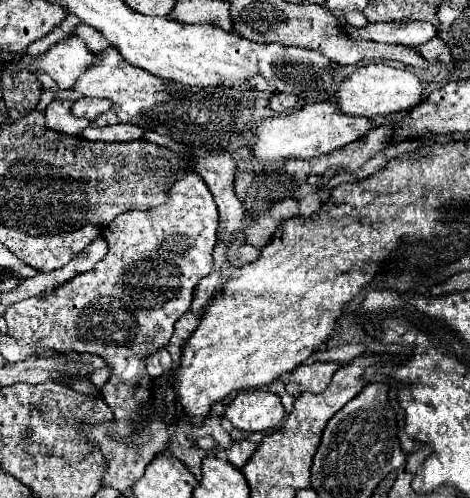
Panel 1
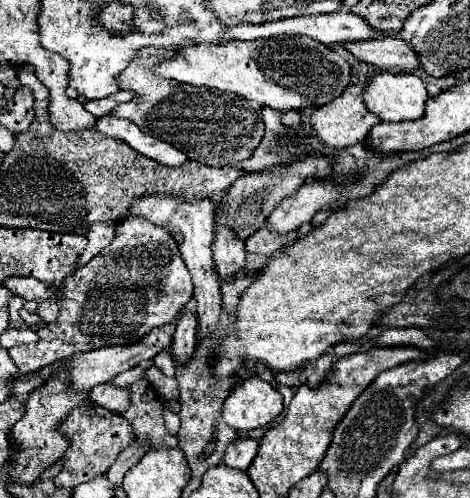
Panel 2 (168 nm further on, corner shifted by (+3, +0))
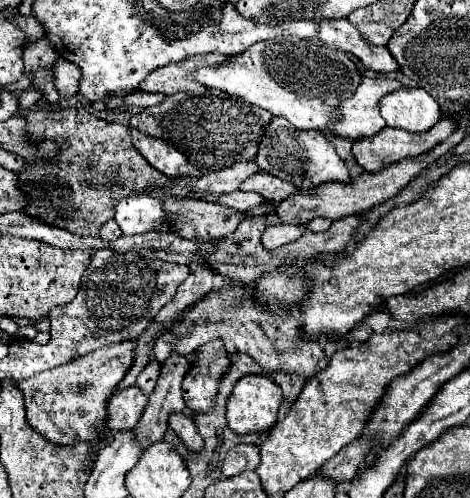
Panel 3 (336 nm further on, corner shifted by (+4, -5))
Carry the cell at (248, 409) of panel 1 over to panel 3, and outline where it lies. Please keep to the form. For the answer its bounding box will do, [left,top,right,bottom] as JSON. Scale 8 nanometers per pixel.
[226,374,282,434]

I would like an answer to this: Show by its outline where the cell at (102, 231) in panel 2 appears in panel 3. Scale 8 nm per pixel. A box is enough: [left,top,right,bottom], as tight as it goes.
[100,220,122,242]

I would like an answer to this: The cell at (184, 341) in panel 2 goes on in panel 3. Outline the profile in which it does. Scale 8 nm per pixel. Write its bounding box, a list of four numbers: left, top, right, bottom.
[136,354,190,448]

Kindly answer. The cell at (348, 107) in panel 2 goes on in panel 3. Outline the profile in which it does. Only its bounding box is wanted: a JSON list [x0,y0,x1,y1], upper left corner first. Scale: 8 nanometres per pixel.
[332,76,406,142]

